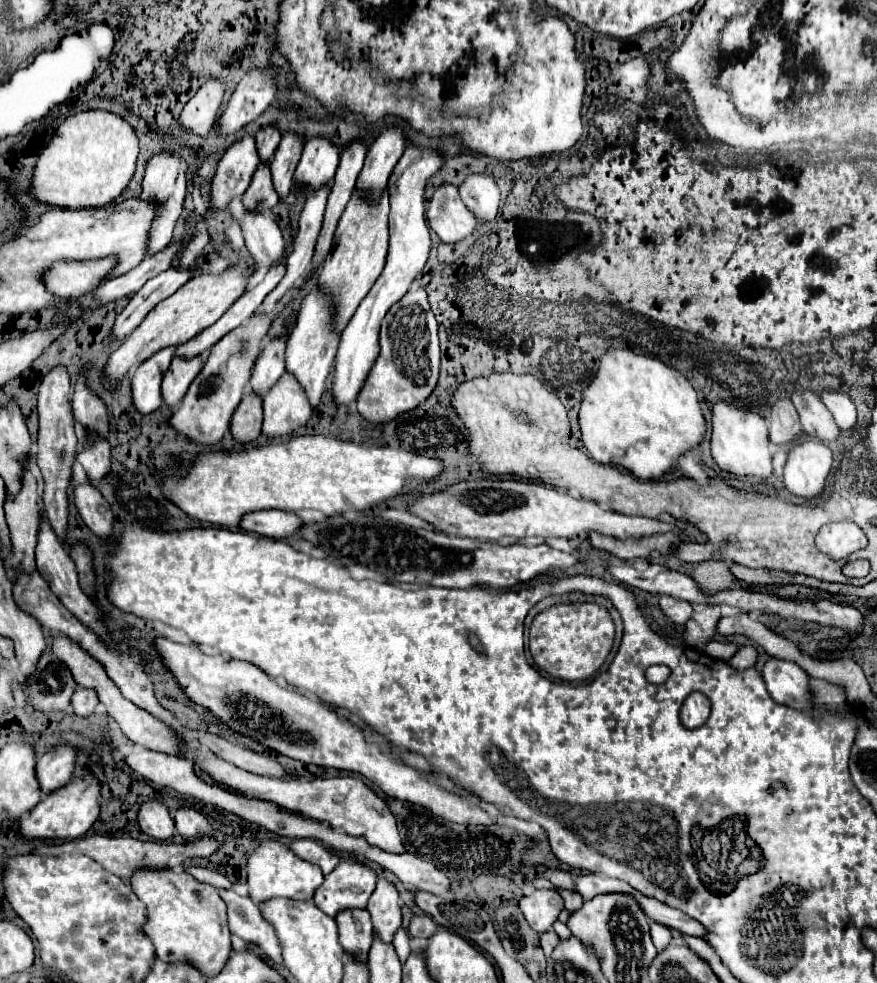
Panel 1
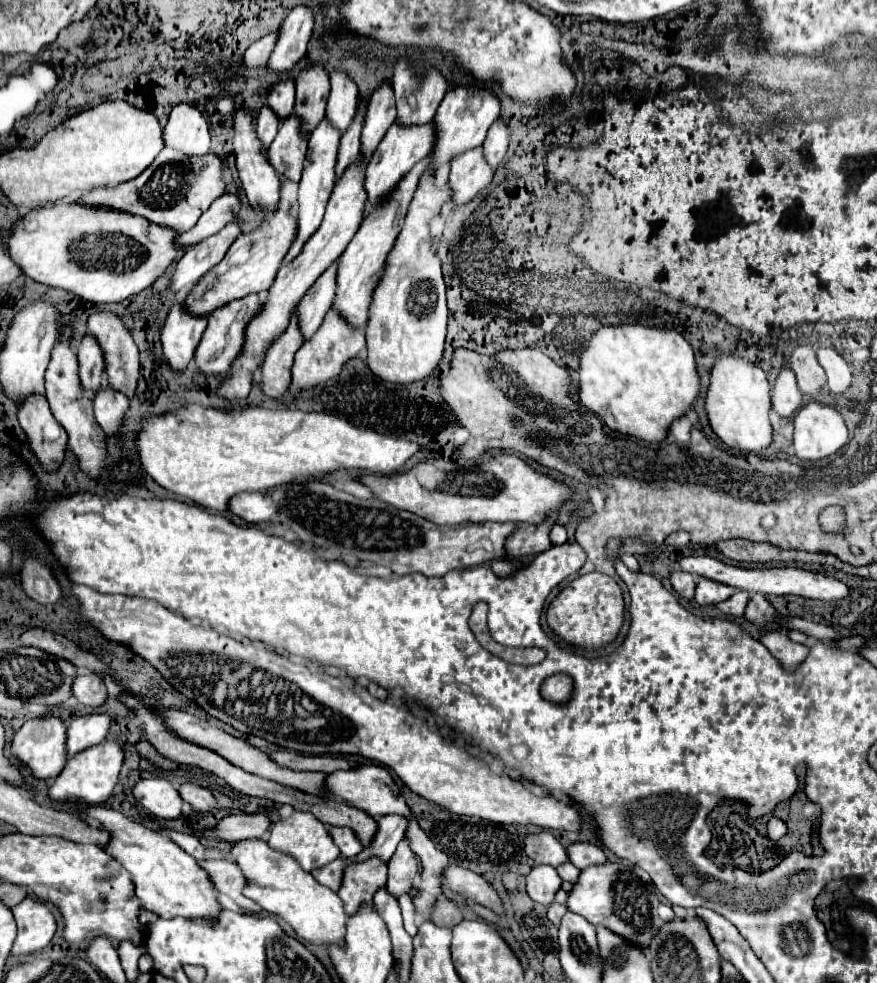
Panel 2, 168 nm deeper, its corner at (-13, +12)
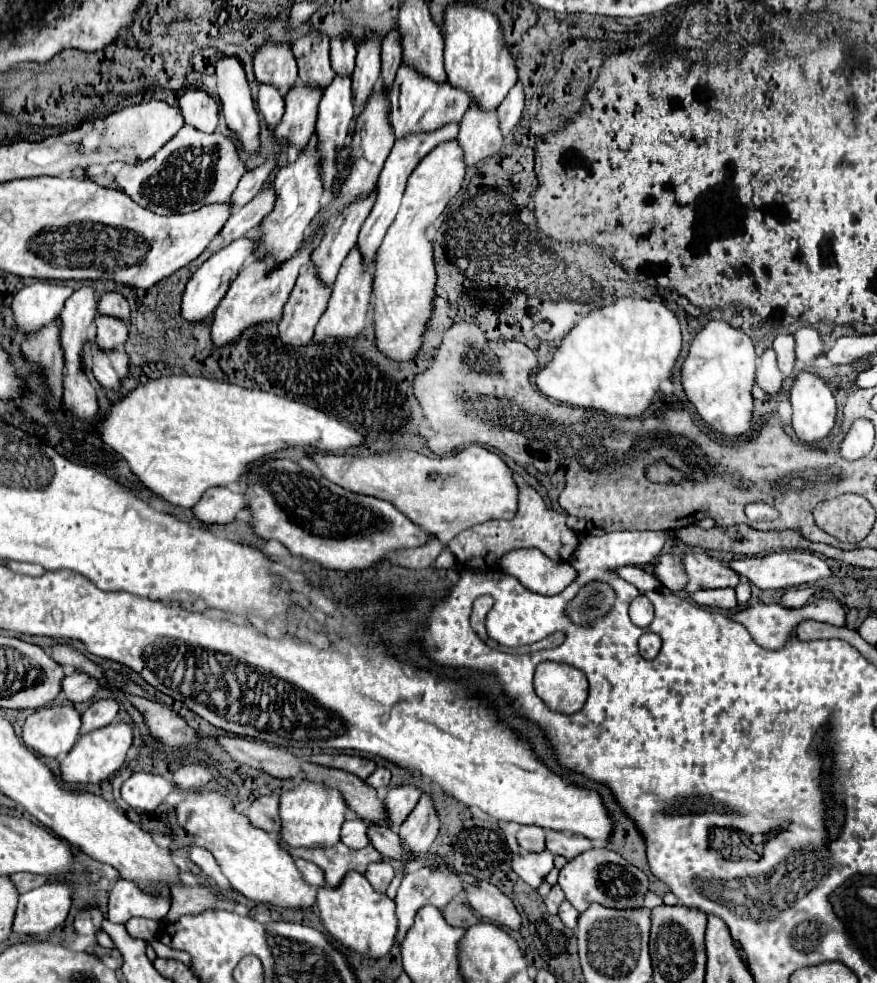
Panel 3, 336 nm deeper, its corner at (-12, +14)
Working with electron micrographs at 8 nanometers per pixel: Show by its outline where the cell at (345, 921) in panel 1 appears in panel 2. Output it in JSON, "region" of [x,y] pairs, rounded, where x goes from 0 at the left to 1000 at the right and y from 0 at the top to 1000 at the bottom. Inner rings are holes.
{"region":[[[416,874],[414,878],[398,878],[391,886],[391,898],[384,906],[393,921],[393,929],[403,931],[414,917],[423,919],[432,902],[441,898],[441,878],[434,874]]]}

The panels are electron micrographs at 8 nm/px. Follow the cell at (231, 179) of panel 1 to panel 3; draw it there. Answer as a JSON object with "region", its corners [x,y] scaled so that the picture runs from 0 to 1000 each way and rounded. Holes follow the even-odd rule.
{"region":[[[296,86],[294,111],[296,111],[301,123],[312,131],[319,125],[322,117],[324,117],[324,101],[322,101],[322,95],[317,91],[312,91],[310,86]]]}

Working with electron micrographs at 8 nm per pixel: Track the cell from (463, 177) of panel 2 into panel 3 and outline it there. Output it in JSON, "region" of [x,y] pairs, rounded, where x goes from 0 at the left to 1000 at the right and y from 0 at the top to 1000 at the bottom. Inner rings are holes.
{"region":[[[538,105],[525,125],[522,148],[529,156],[529,166],[534,172],[566,158],[572,150],[572,135],[568,135],[566,113],[550,115],[547,111],[540,111]]]}

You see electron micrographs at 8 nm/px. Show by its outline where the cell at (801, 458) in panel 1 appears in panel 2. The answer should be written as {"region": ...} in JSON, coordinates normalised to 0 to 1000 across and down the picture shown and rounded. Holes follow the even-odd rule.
{"region":[[[922,408],[906,422],[906,463],[932,469],[950,463],[966,451],[966,432],[954,414]]]}

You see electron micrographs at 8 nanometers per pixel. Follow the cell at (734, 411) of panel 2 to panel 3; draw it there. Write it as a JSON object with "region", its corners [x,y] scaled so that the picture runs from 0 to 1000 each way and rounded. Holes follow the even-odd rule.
{"region":[[[807,327],[805,333],[791,343],[787,359],[778,371],[778,392],[787,410],[794,414],[796,422],[819,440],[830,445],[844,445],[857,438],[860,424],[860,404],[857,394],[862,390],[862,357],[853,341],[835,335],[826,327]]]}

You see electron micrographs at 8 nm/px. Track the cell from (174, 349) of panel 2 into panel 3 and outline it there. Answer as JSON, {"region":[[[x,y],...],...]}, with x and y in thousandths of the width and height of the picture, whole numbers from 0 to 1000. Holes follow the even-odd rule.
{"region":[[[281,239],[281,241],[274,241],[271,245],[265,245],[258,253],[251,253],[239,263],[235,263],[230,268],[230,272],[226,272],[223,278],[219,278],[219,282],[212,288],[212,294],[208,300],[208,310],[205,310],[208,325],[212,325],[214,329],[235,327],[244,318],[249,306],[253,304],[253,298],[258,298],[258,294],[262,292],[262,286],[267,286],[274,272],[287,259],[290,259],[290,245],[285,245],[285,239]]]}

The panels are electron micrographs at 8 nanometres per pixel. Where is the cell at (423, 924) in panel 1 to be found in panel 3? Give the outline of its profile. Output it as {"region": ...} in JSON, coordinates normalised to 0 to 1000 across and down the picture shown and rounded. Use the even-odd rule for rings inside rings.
{"region":[[[513,917],[506,925],[504,925],[504,931],[509,935],[509,939],[518,941],[518,943],[529,943],[534,945],[536,941],[545,939],[540,927],[531,921],[531,919],[525,919],[525,917]]]}

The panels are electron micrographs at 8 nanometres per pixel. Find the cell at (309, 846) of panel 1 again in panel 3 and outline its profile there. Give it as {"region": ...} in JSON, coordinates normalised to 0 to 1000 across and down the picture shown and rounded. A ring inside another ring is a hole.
{"region":[[[404,831],[404,833],[395,833],[390,839],[390,858],[401,862],[401,864],[415,864],[422,856],[417,849],[417,835]]]}

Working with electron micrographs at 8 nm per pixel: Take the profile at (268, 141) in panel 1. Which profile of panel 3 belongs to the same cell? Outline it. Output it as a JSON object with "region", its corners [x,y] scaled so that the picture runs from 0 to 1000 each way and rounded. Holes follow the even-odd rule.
{"region":[[[299,46],[290,58],[290,78],[294,84],[312,86],[317,93],[328,95],[340,80],[340,68],[331,48]]]}

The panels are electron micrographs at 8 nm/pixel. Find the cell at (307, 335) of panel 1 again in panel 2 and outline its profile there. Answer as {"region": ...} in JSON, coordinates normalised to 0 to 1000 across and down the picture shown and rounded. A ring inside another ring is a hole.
{"region":[[[487,160],[478,166],[473,166],[473,170],[464,178],[460,178],[460,182],[455,184],[455,190],[450,190],[450,198],[446,200],[446,207],[441,207],[441,211],[437,211],[437,215],[432,215],[432,219],[423,219],[423,223],[414,223],[409,235],[405,237],[405,241],[396,249],[396,255],[391,255],[391,259],[387,263],[384,300],[382,300],[380,312],[387,314],[398,329],[403,329],[412,335],[416,335],[416,331],[418,331],[418,316],[421,316],[425,294],[430,292],[430,286],[439,272],[441,257],[446,255],[446,251],[460,231],[460,223],[464,219],[466,207],[475,192],[478,180],[485,172],[487,172]]]}

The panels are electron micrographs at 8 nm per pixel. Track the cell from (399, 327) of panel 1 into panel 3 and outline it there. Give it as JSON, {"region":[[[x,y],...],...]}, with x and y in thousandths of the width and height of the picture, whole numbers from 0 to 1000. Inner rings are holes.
{"region":[[[520,141],[511,148],[499,148],[495,156],[488,156],[465,182],[465,190],[456,209],[456,215],[445,229],[426,268],[426,343],[429,355],[445,367],[465,369],[472,367],[483,351],[483,339],[495,320],[497,300],[497,274],[495,251],[486,241],[486,233],[504,219],[513,202],[525,194],[531,170],[527,168],[527,154]]]}

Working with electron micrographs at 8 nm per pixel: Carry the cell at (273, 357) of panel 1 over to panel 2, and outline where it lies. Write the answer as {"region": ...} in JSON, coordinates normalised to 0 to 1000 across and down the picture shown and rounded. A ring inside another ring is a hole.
{"region":[[[377,268],[377,272],[368,276],[368,280],[355,290],[355,294],[343,302],[339,310],[341,333],[348,345],[355,345],[355,341],[364,335],[371,318],[377,312],[380,302],[382,302],[382,268]]]}

